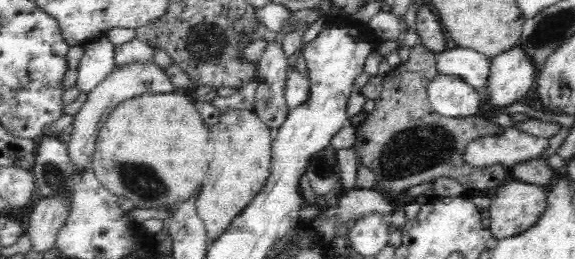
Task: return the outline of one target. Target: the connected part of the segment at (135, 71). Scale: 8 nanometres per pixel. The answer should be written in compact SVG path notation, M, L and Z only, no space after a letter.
M152 60L147 62L131 62L124 65L116 65L112 74L109 74L90 94L85 103L74 115L70 132L71 140L67 144L69 161L72 172L76 176L83 176L93 166L93 154L95 151L95 140L97 131L104 125L108 114L125 99L130 99L139 94L149 92L151 94L174 93L174 86L167 76L166 70L162 70L159 64Z

